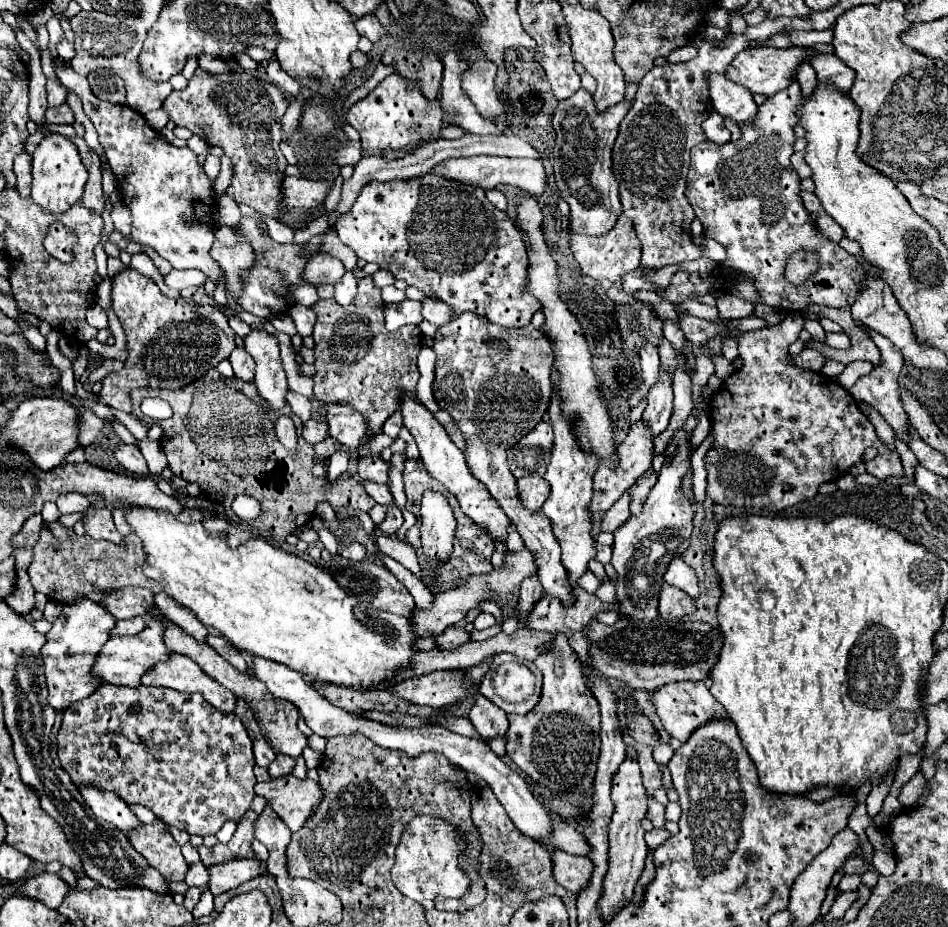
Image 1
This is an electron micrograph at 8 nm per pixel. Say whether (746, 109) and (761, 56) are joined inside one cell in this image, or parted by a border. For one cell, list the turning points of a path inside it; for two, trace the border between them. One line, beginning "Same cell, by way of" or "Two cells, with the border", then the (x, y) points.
Two cells, with the border (726, 73), (727, 78), (729, 78), (729, 80), (732, 80), (737, 84), (742, 84), (745, 88), (748, 88), (754, 95)

